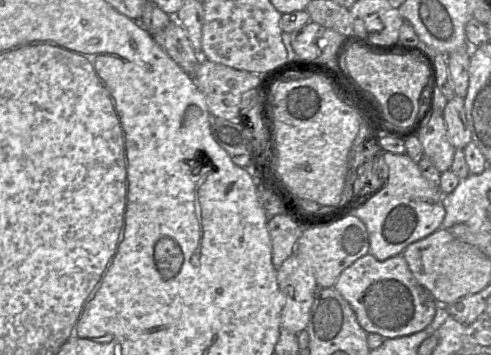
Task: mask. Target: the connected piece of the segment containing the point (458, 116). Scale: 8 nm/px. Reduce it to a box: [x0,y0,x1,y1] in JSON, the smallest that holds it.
[442,95,472,149]

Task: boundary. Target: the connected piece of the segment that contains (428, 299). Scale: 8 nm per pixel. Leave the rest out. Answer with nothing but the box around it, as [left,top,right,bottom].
[334,253,439,339]

